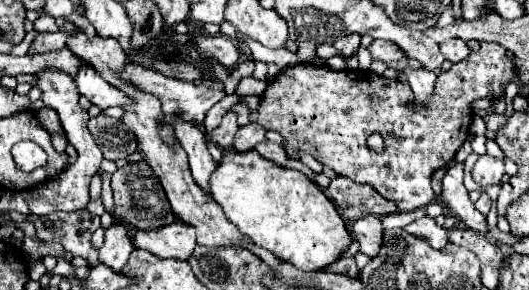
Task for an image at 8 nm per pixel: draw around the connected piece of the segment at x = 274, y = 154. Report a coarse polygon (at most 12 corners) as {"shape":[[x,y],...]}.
{"shape":[[268,139],[256,145],[264,159],[282,165],[288,163],[288,155],[280,145]]}

